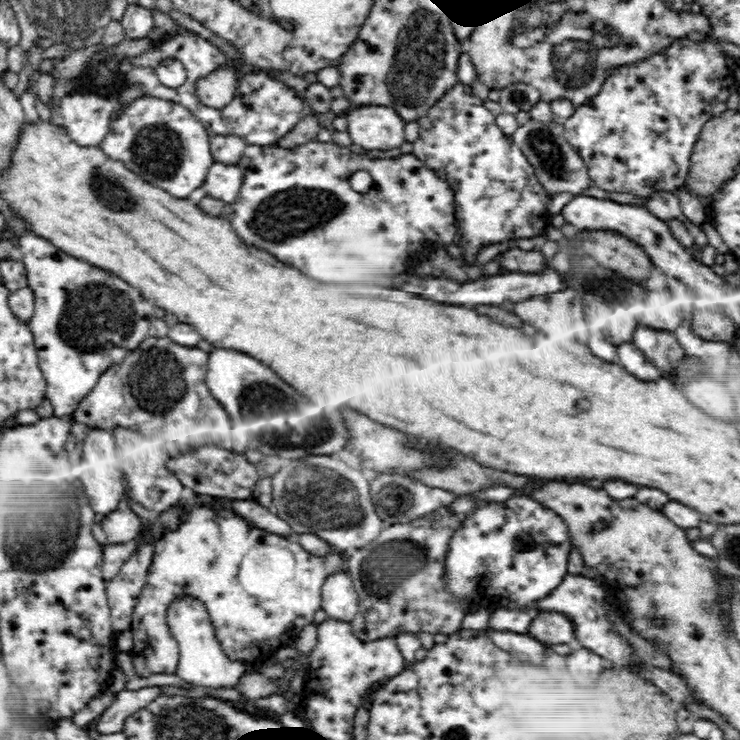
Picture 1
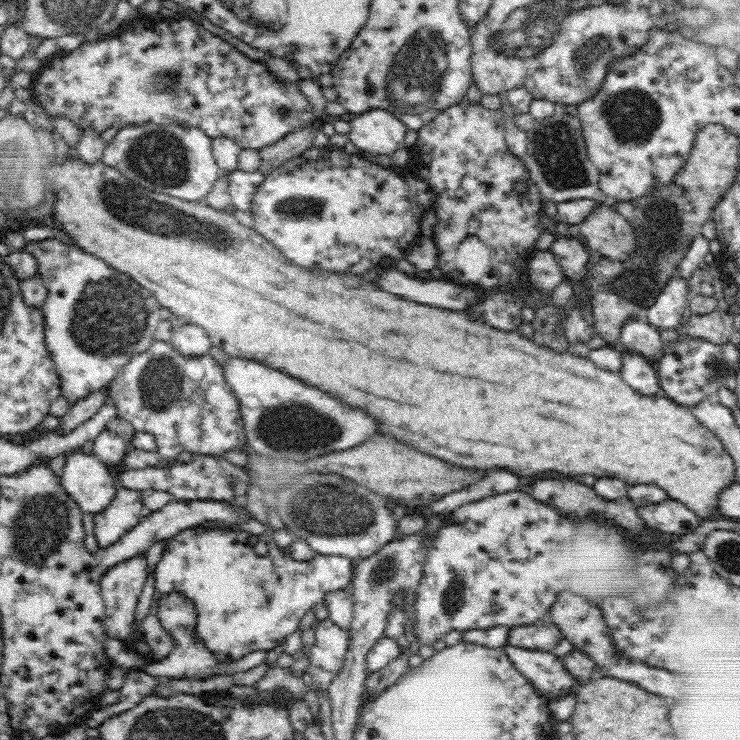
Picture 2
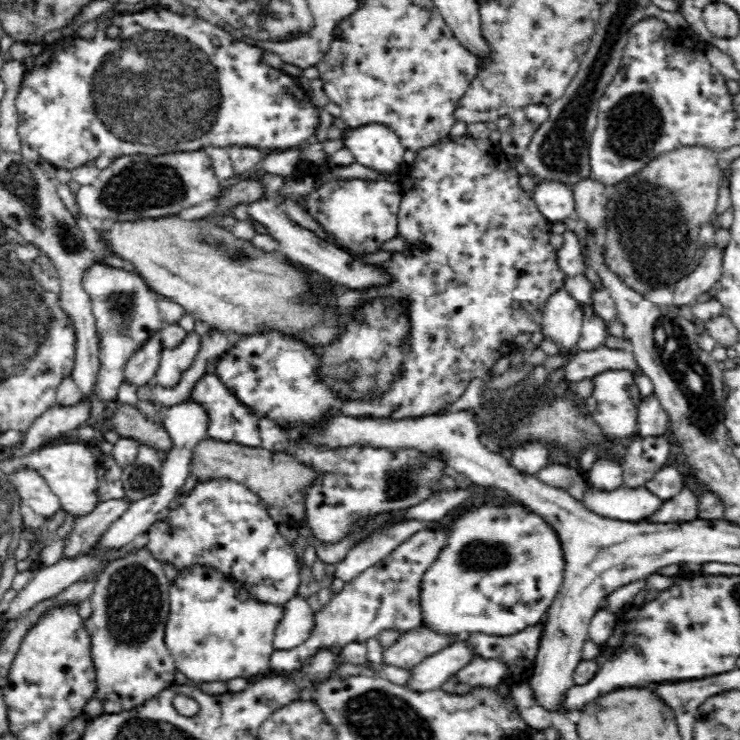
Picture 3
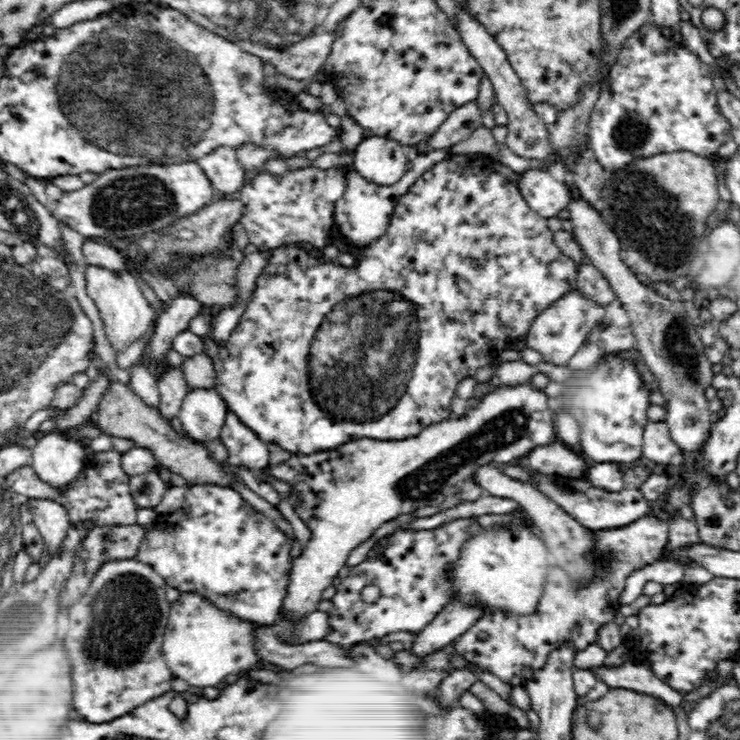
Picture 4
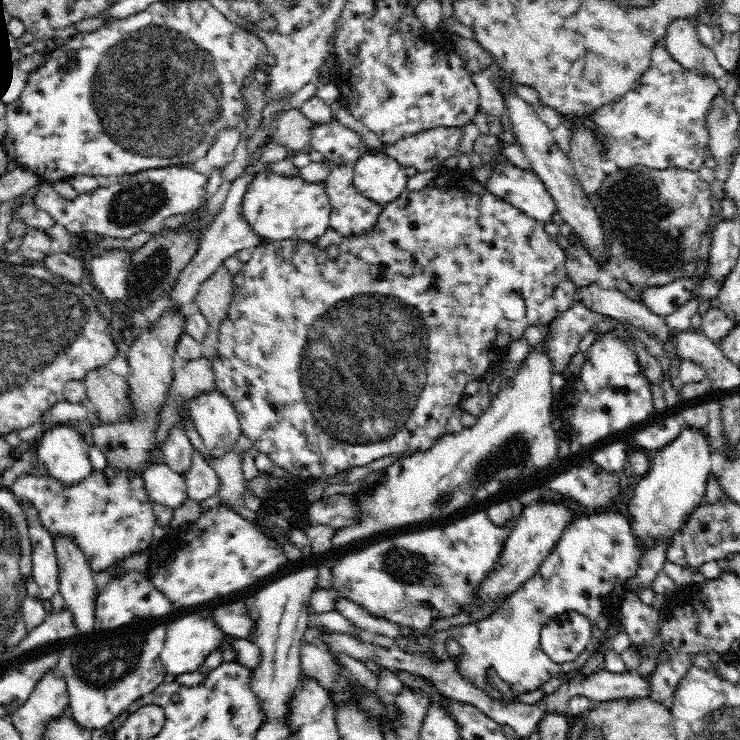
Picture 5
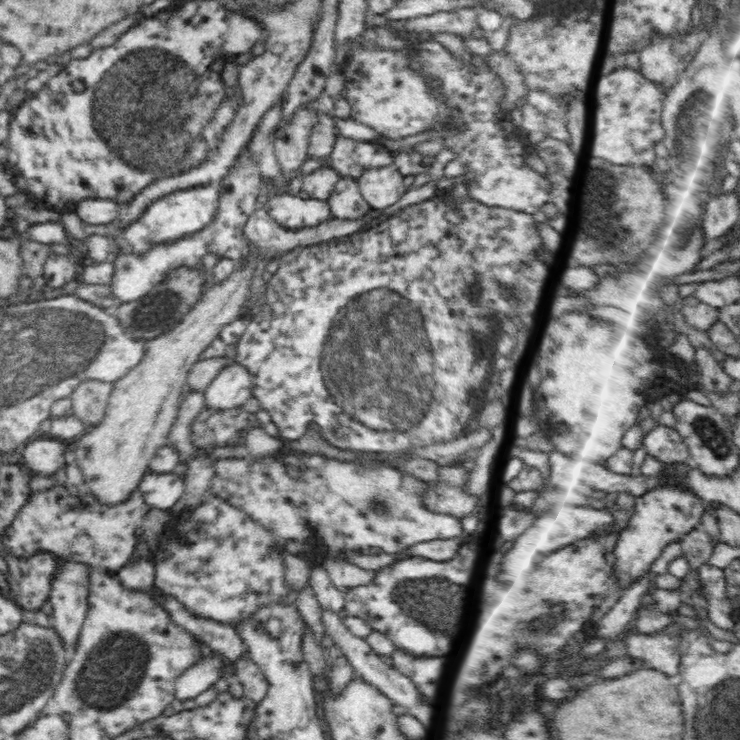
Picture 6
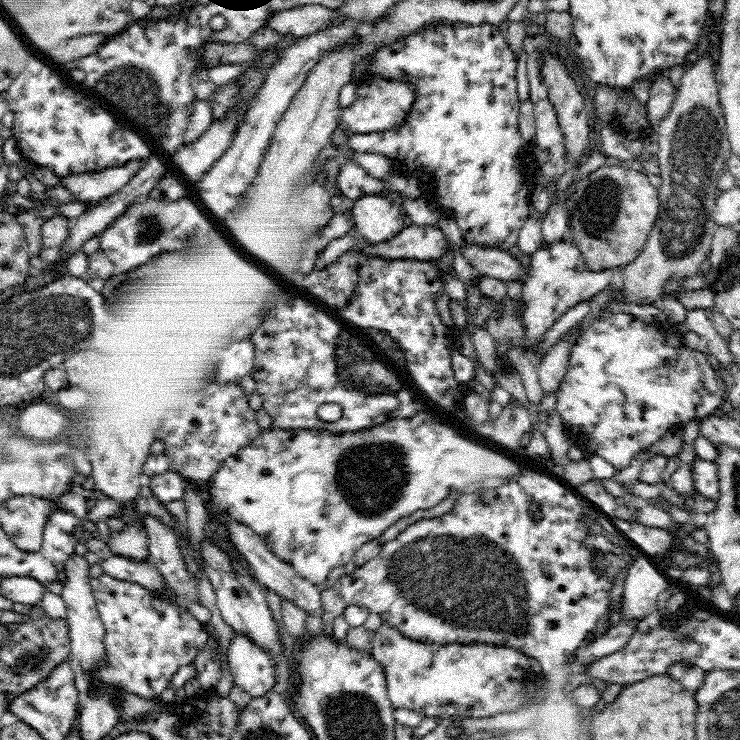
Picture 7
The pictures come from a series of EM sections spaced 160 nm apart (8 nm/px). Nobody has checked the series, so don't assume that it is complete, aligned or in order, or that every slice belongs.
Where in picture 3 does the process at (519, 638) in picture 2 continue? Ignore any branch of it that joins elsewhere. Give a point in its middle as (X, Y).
(479, 674)

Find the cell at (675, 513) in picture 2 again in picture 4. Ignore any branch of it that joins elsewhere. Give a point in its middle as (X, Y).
(598, 510)

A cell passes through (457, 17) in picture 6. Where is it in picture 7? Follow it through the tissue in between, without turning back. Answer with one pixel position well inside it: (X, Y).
(300, 22)

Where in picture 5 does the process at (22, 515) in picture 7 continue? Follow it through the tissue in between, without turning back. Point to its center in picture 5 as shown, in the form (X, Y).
(110, 516)

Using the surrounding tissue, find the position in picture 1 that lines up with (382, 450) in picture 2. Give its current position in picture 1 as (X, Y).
(387, 449)

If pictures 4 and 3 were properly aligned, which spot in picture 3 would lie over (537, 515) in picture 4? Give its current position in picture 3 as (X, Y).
(539, 512)

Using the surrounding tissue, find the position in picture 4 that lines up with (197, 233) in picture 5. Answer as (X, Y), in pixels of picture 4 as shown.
(206, 235)

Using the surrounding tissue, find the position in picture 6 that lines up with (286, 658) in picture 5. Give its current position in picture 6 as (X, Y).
(306, 688)

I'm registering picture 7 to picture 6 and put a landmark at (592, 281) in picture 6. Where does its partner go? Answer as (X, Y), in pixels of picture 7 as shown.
(614, 290)

